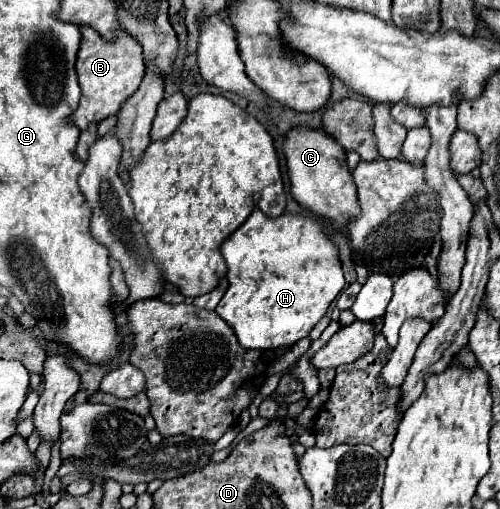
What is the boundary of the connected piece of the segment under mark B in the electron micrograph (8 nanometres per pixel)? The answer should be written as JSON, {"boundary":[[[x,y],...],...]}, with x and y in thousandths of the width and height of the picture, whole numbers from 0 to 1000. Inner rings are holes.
{"boundary":[[[160,53],[160,65],[164,81],[152,116],[152,143],[164,175],[164,194],[144,226],[144,238],[156,253],[172,253],[172,246],[180,246],[184,238],[196,242],[216,226],[236,222],[244,202],[272,183],[288,151],[288,116],[284,116],[284,92],[252,61],[236,61],[228,81],[208,77],[184,53]]]}

